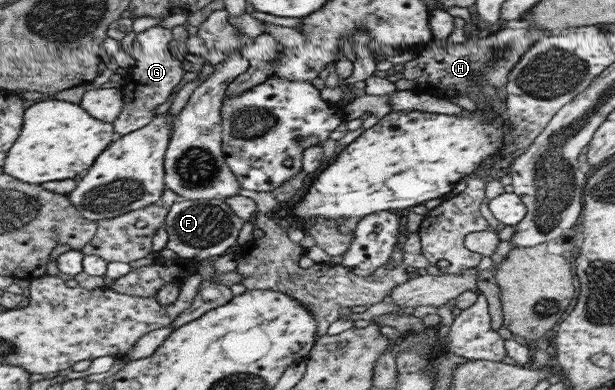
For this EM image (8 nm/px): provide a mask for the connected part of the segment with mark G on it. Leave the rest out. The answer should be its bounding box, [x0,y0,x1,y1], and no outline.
[111,25,185,136]

